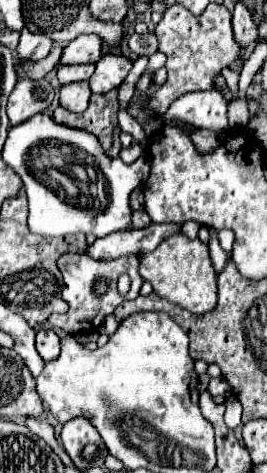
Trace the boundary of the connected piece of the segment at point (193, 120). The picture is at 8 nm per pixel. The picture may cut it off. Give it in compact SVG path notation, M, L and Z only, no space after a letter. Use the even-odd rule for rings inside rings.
M218 90L190 92L174 100L170 108L160 116L164 122L182 120L196 128L206 128L224 134L228 128L228 100Z

